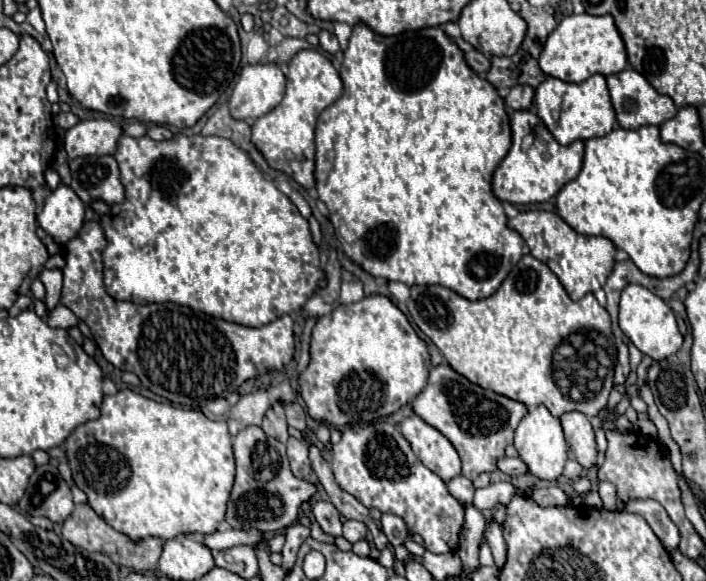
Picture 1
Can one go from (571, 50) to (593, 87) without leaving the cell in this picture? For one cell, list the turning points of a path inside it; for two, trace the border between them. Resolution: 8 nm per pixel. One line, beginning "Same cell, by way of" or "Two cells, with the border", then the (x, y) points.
Two cells, with the border (546, 76), (556, 77), (567, 83), (582, 83), (591, 75), (596, 74), (603, 75), (606, 78)

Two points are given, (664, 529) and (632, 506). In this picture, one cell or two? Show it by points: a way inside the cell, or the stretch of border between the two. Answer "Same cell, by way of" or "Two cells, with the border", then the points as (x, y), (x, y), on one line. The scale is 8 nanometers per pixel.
Same cell, by way of (650, 518)

